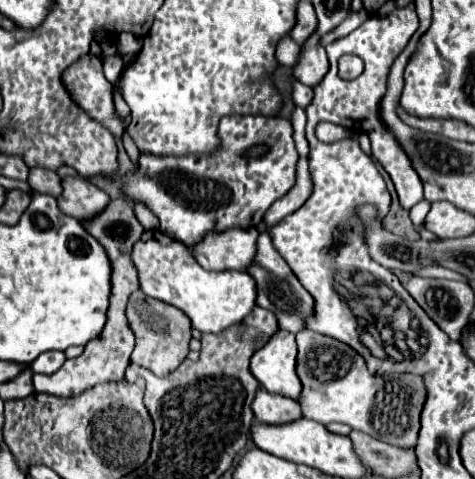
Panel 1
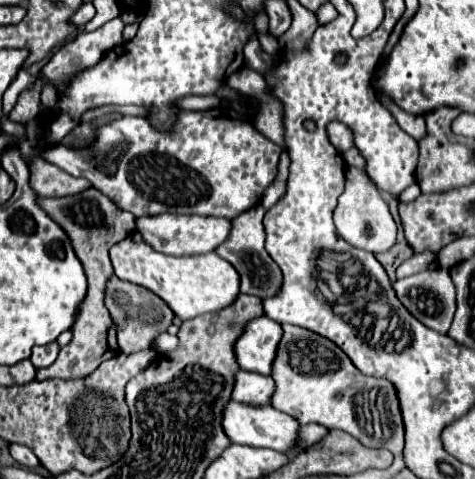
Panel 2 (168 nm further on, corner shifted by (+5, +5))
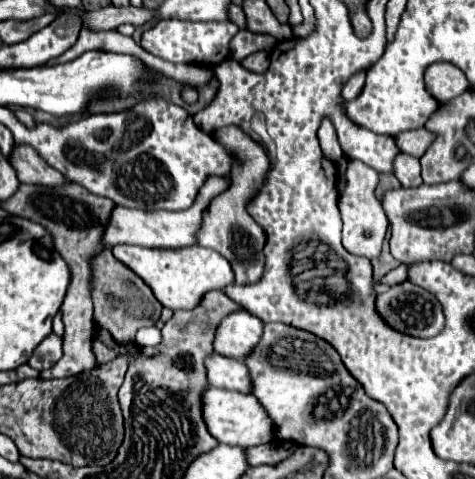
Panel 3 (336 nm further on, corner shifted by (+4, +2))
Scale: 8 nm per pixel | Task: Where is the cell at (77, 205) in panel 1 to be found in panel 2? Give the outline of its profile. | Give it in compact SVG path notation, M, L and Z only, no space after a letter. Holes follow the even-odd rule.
M33 157L27 163L29 167L29 185L31 189L41 197L65 197L65 195L77 195L91 187L89 181L71 177L69 173L61 171L57 165Z

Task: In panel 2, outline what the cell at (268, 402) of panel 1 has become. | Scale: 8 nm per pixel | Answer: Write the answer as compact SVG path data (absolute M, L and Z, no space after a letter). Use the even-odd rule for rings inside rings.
M239 369L235 373L235 383L231 399L247 405L269 405L269 395L273 393L273 379L267 375L257 375L253 371Z

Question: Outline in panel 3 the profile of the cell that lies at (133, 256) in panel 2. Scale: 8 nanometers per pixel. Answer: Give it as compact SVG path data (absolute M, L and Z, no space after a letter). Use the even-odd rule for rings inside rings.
M118 244L112 248L112 254L134 274L138 274L152 288L162 306L170 310L194 310L206 292L224 290L226 286L234 284L234 272L228 260L202 246L192 246L188 250L150 250L142 246Z

